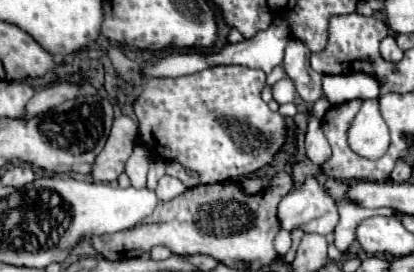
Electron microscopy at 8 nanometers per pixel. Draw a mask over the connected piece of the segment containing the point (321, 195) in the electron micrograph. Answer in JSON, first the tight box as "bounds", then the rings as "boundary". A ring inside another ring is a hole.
{"bounds":[279,177,337,235],"boundary":[[[307,177],[299,189],[293,189],[279,203],[279,221],[287,231],[303,229],[307,233],[327,235],[337,225],[337,205],[317,177]]]}

